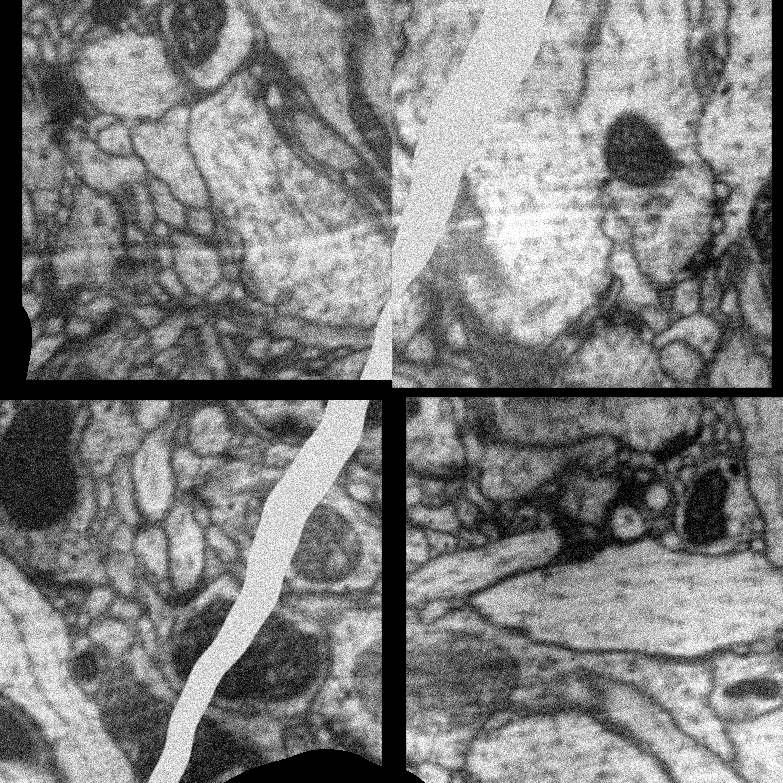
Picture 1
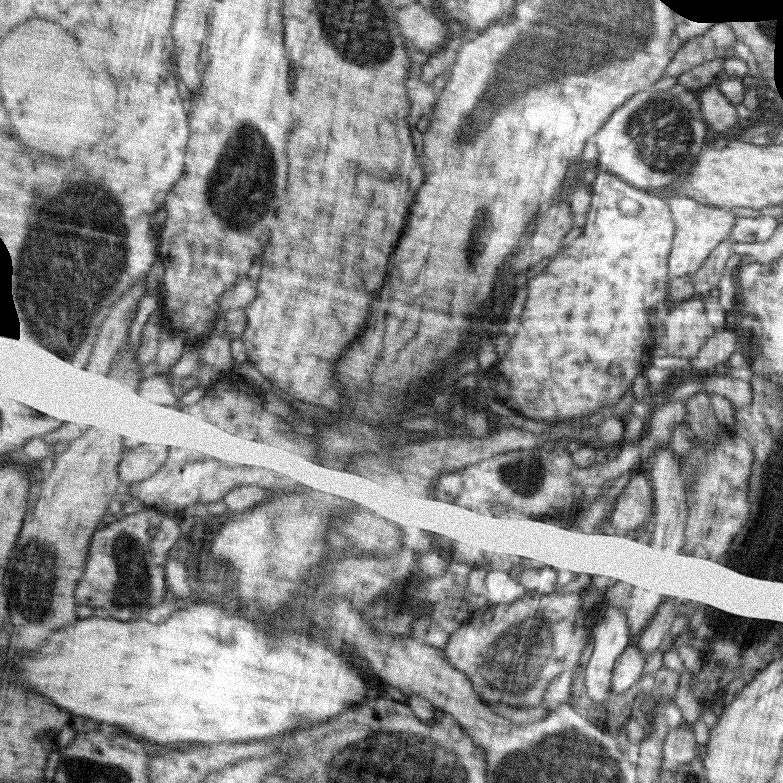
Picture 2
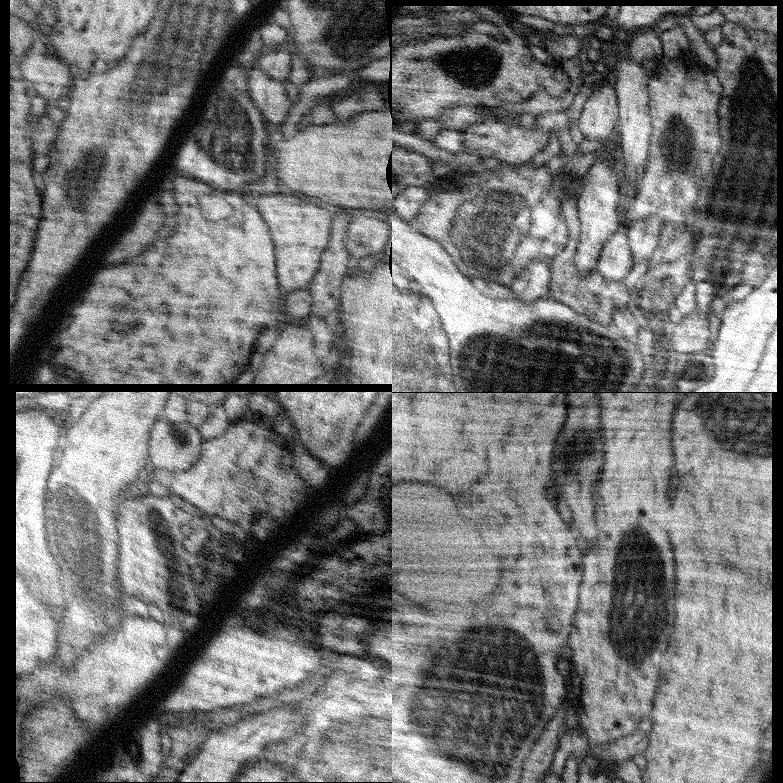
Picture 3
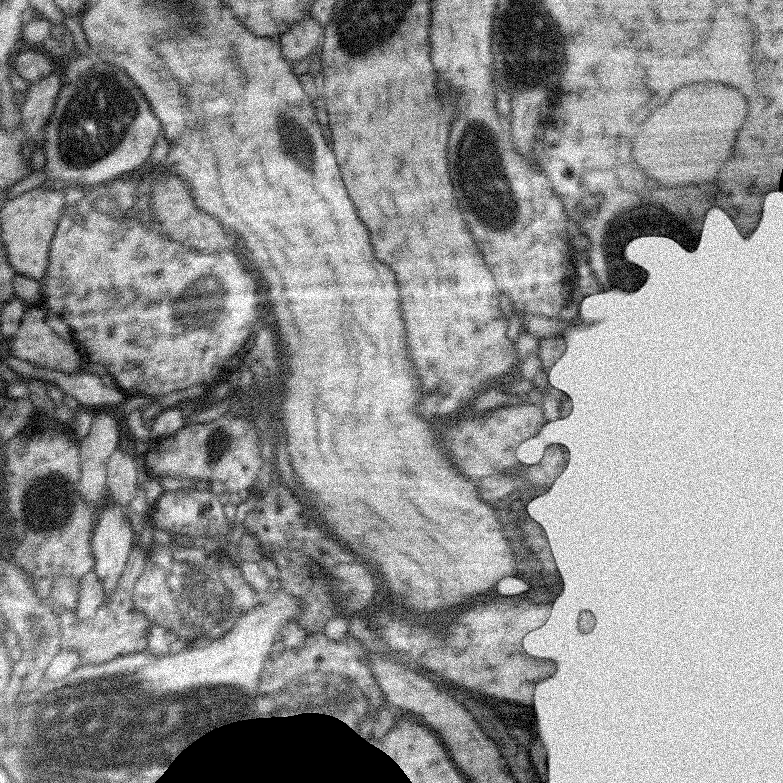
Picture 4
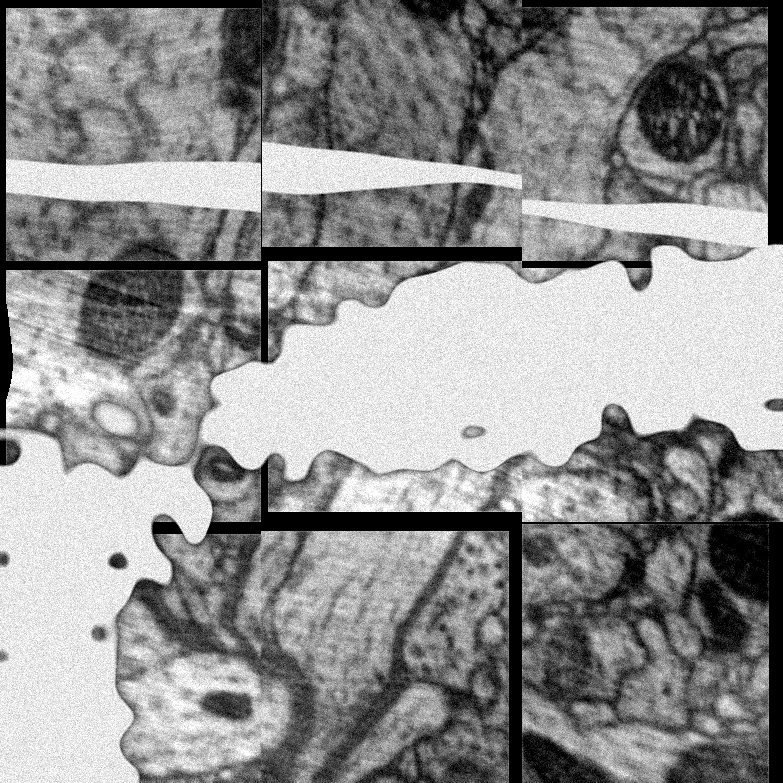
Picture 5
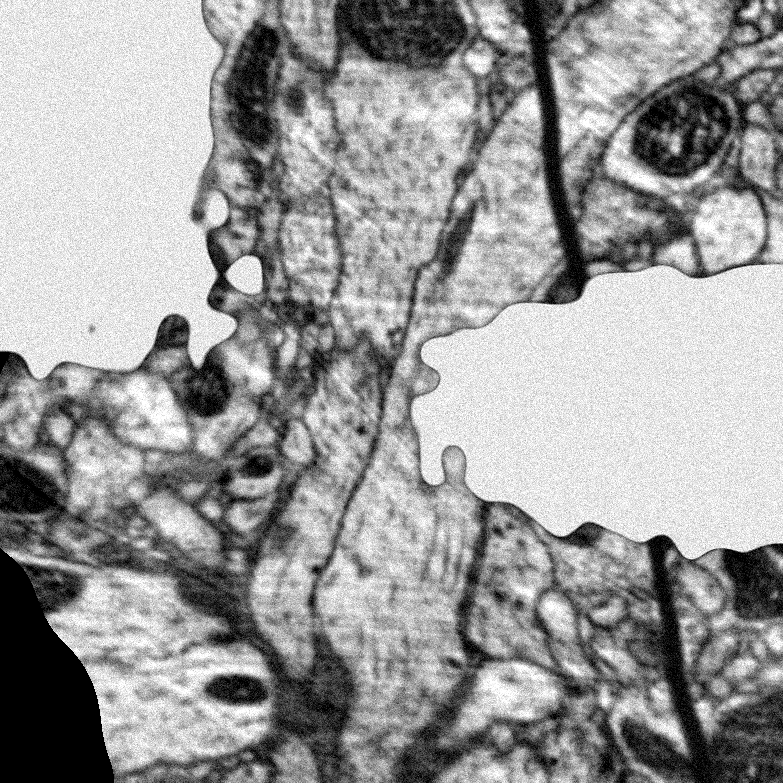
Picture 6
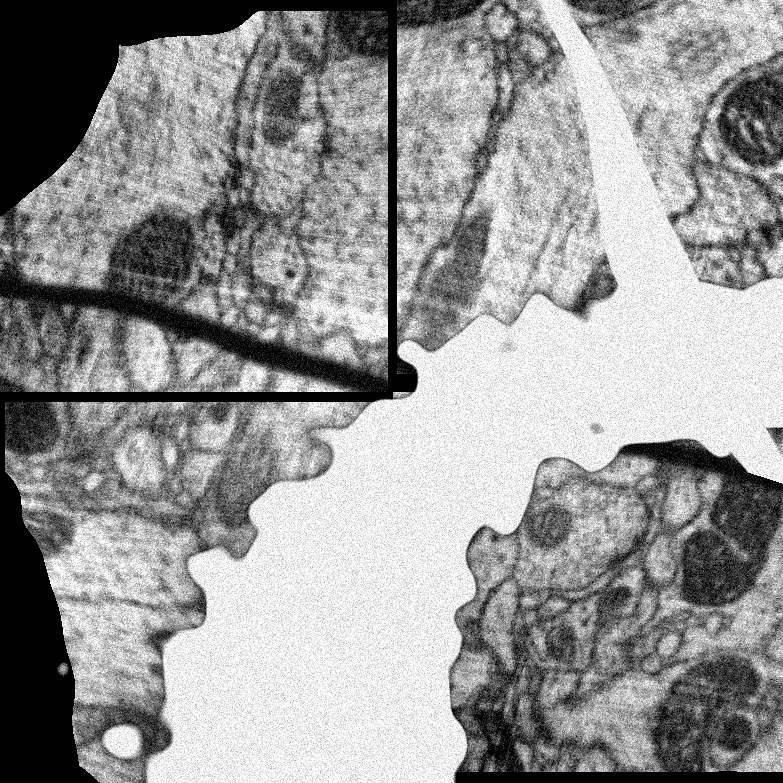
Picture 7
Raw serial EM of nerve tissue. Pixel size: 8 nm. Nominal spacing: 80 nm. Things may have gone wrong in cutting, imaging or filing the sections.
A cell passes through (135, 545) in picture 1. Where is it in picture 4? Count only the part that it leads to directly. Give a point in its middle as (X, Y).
(91, 597)

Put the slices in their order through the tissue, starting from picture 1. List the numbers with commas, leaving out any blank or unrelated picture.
1, 2, 3, 4, 5, 6, 7

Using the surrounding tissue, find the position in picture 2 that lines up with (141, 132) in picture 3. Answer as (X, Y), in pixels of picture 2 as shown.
(525, 102)

